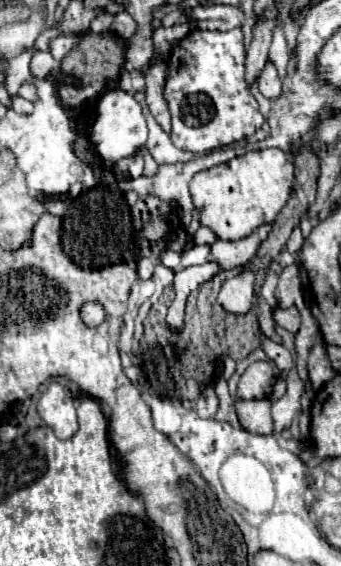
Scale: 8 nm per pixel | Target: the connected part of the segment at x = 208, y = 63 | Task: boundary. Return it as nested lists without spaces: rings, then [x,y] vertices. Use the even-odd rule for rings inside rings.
[[[194,29],[186,39],[182,39],[170,51],[168,75],[164,85],[164,99],[168,101],[172,113],[172,129],[170,139],[178,149],[190,153],[214,151],[224,145],[232,145],[236,141],[248,139],[256,129],[262,127],[264,117],[258,111],[258,103],[246,85],[246,69],[244,69],[244,35],[240,29],[232,31],[200,31]]]

